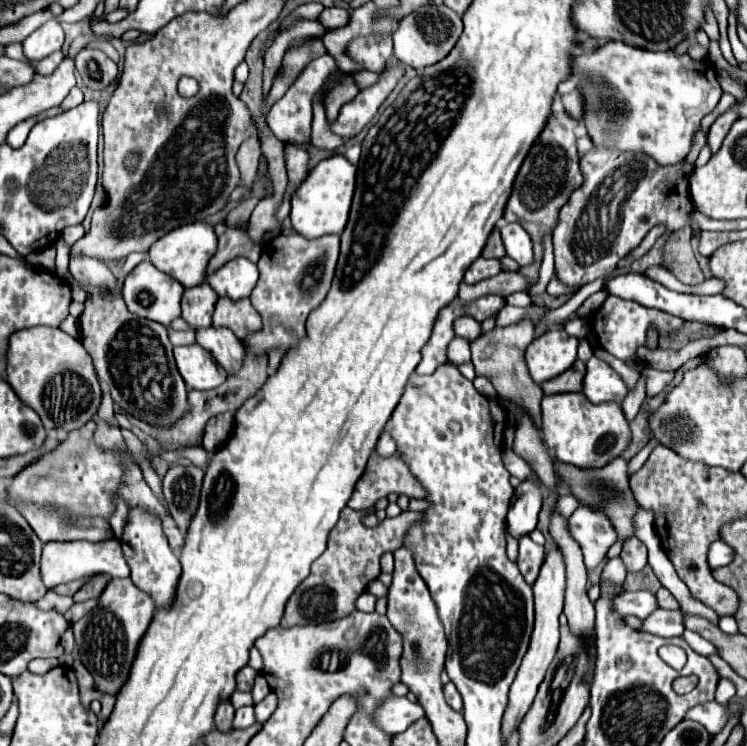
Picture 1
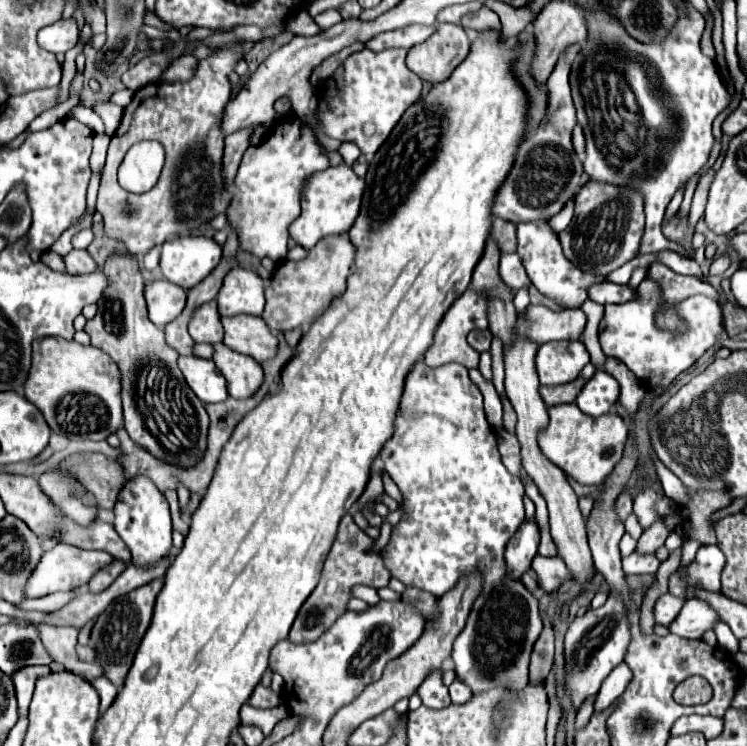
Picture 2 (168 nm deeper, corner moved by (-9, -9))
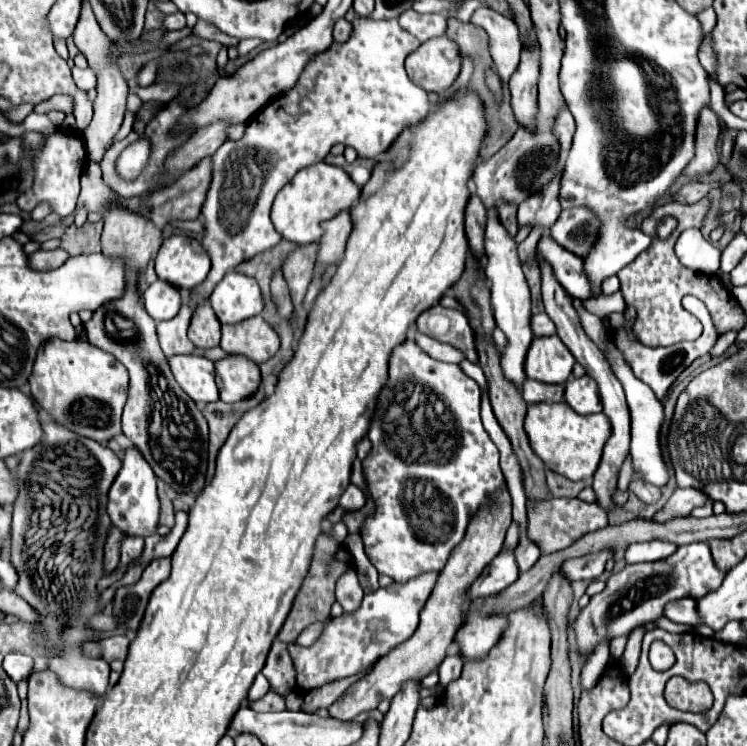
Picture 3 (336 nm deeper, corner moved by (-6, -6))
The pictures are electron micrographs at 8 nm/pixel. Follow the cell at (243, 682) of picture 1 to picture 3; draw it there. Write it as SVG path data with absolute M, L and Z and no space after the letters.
M269 691L257 701L249 701L249 707L255 711L283 711L285 709L285 697L275 695L275 691Z

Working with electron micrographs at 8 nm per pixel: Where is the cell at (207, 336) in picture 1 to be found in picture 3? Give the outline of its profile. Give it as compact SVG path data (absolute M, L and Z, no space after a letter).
M229 355L215 361L215 371L219 397L225 403L235 403L239 399L251 397L261 383L259 365L243 355Z

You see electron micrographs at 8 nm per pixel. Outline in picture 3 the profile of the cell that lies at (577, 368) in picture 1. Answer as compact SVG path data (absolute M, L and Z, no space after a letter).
M527 379L523 385L523 399L527 403L543 403L543 401L563 401L565 399L565 387L563 385L547 385L541 381Z

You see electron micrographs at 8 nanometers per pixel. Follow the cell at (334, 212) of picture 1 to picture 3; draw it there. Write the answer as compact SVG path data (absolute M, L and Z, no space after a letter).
M321 161L297 171L291 183L287 183L279 191L273 203L271 219L283 239L297 245L309 245L323 235L321 221L327 221L337 213L351 209L351 205L357 203L357 199L359 199L359 185L355 185L355 181L341 167Z

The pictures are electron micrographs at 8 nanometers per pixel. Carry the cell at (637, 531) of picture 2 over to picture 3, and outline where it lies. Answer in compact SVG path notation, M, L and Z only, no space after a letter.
M630 454L625 459L623 465L621 466L621 471L619 472L617 487L621 491L628 490L629 483L633 476L633 466Z

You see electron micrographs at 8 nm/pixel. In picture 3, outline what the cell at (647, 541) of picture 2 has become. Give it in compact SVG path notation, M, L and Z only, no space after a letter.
M675 489L675 493L669 497L669 501L665 503L663 509L659 509L653 515L653 521L657 523L665 523L669 519L677 519L677 517L687 517L691 513L693 507L703 505L707 499L707 495L703 495L697 489Z

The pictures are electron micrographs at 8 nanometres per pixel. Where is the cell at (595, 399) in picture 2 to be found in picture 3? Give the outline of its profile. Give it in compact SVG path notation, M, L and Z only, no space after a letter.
M589 375L565 383L565 401L579 415L599 413L603 409L603 405L599 403L599 387L595 387L595 379L591 379Z

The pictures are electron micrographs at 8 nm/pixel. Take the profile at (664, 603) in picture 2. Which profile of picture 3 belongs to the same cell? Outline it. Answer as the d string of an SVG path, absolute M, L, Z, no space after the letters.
M687 597L687 599L667 603L665 617L675 621L675 623L683 623L683 625L699 623L699 615L697 615L697 609L695 609L695 599Z

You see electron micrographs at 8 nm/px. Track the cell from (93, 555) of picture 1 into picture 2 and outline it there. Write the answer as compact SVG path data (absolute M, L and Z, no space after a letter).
M58 544L56 548L52 548L50 552L46 552L40 562L36 564L36 568L32 570L32 574L28 576L26 584L24 584L24 596L26 598L40 598L58 590L82 590L86 588L88 580L102 568L106 566L106 562L110 562L110 554L102 552L102 550L82 550L76 546L68 546L68 544Z

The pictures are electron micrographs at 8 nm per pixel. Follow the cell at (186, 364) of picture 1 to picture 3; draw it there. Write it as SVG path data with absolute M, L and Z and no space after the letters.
M189 353L189 355L173 355L169 359L169 365L177 383L195 403L201 403L201 401L209 403L219 399L213 361L209 361L203 355Z

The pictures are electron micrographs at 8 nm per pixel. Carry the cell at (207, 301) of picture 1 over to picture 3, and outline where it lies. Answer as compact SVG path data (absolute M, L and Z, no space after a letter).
M203 299L203 303L195 309L191 325L189 325L189 339L195 343L197 349L215 347L221 341L221 323L213 315L209 299Z

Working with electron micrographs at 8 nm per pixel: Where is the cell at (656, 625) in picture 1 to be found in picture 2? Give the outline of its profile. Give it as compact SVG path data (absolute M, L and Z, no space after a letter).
M692 598L692 600L686 600L676 622L670 624L670 632L682 638L702 638L702 634L706 630L712 630L716 622L720 622L720 616L716 614L716 610L712 610L708 602Z

